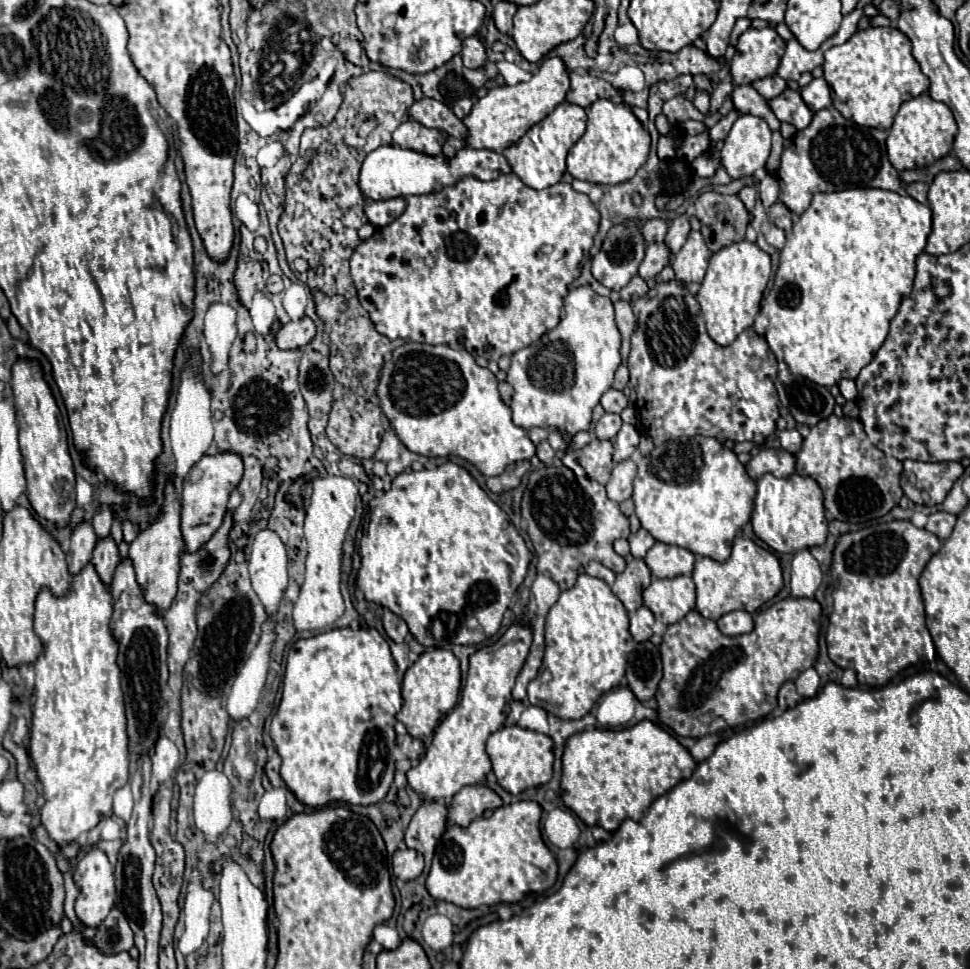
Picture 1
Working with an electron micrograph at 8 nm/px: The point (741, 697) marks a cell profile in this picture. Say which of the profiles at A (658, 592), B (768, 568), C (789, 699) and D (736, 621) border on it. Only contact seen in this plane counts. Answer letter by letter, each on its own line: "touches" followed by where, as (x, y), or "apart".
A: touches (681, 618)
B: touches (704, 616)
C: touches (779, 689)
D: touches (738, 634)

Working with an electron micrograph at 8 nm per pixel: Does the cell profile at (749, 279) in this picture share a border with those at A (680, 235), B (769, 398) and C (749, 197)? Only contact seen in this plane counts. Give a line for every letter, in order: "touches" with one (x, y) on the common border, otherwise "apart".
A: apart
B: touches (707, 331)
C: apart

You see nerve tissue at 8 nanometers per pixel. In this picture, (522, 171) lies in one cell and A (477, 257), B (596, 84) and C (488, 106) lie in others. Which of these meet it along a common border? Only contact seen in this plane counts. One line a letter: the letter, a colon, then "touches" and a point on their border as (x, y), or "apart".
A: touches (530, 186)
B: touches (575, 104)
C: touches (535, 124)

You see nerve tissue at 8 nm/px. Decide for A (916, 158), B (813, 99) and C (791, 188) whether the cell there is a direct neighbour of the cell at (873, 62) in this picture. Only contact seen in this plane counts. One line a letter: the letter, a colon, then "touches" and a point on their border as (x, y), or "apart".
A: touches (901, 105)
B: touches (830, 90)
C: touches (856, 122)

